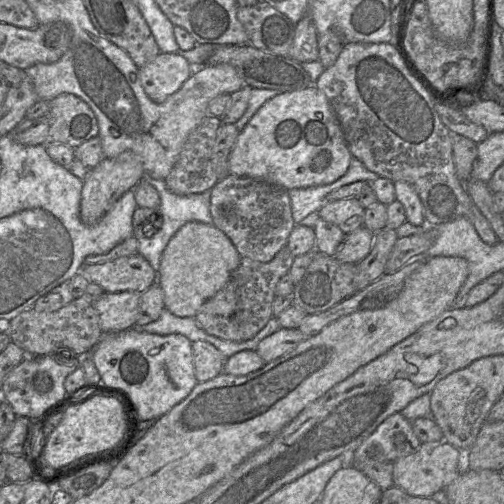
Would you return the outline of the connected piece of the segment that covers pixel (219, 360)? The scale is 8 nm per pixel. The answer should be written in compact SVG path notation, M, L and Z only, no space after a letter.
M204 341L192 343L195 376L198 383L209 381L222 373L223 354L212 344Z

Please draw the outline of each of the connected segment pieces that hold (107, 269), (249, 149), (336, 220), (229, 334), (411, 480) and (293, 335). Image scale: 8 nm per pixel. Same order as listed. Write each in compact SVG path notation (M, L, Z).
M138 252L131 256L120 257L105 263L83 265L78 274L83 275L89 282L101 286L106 293L143 293L153 285L155 278L155 270Z
M312 84L303 90L281 93L268 100L239 133L230 153L230 174L262 180L286 190L331 184L348 170L353 156L339 120L326 95Z
M357 198L326 202L318 212L322 220L337 225L345 235L364 226L365 209Z
M287 245L266 263L241 258L225 286L205 302L195 315L195 320L205 332L222 340L241 342L252 339L273 317L275 289L294 262Z
M445 441L421 443L416 452L393 462L394 486L412 496L431 497L444 490L461 473L461 460L464 455Z
M280 328L272 335L261 340L255 351L265 363L268 363L291 352L307 338L308 336L298 328Z

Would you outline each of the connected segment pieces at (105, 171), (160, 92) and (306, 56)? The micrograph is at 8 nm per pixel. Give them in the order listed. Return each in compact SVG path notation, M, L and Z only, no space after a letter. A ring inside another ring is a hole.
M126 150L114 158L104 158L89 169L83 180L80 202L80 219L86 225L95 225L127 191L133 190L145 178L142 160L131 150Z
M162 53L139 68L140 79L147 96L155 103L164 102L176 93L193 75L195 68L177 53Z
M305 15L296 24L289 57L300 64L319 60L317 30L311 16Z

